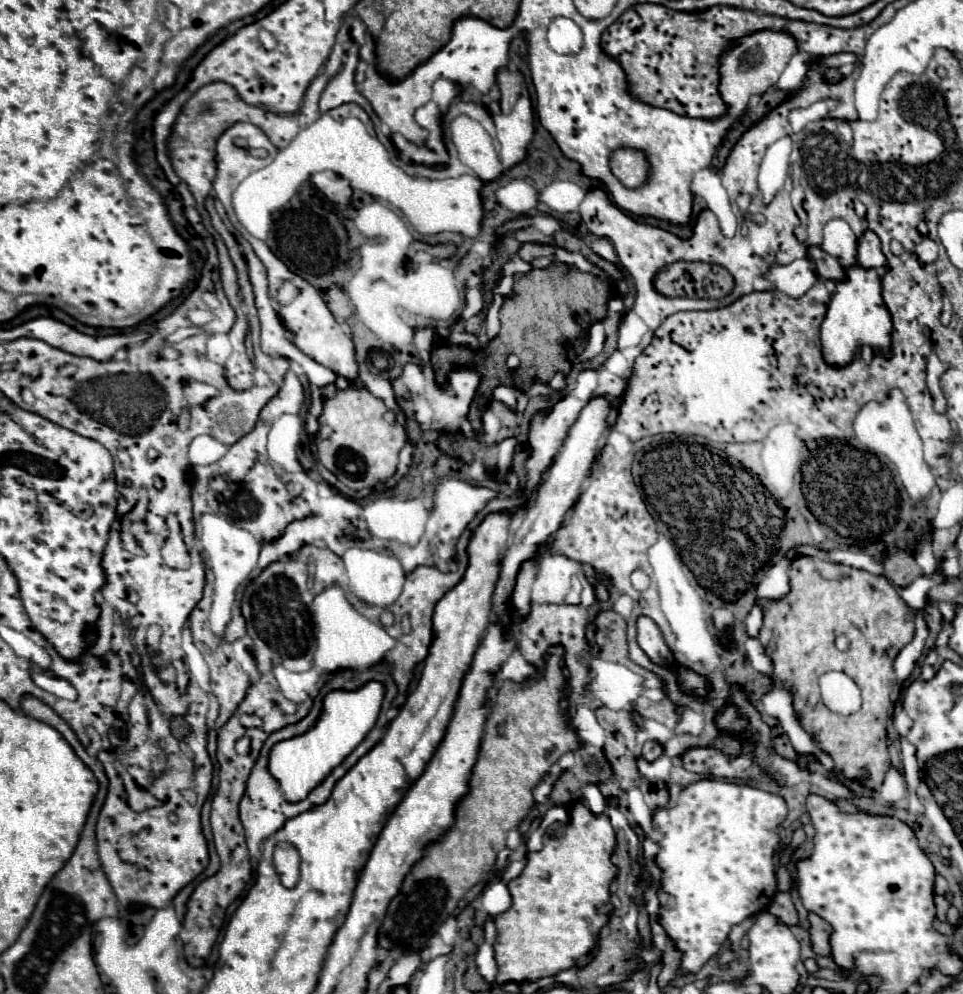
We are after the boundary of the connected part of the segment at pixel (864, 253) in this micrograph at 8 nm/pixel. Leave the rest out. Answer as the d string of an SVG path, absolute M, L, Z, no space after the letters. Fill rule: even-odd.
M865 230L863 236L859 238L859 246L857 246L857 260L863 268L877 268L883 270L887 266L887 260L881 252L881 240L875 232Z

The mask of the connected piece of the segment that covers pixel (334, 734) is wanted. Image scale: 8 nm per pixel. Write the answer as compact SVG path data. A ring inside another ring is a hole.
M367 682L357 690L331 690L323 698L323 708L315 724L301 736L277 742L269 754L269 772L279 782L287 802L305 800L365 738L377 722L385 686L381 682Z

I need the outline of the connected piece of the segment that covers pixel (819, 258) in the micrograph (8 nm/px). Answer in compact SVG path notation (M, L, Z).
M811 246L809 248L809 260L815 264L817 274L821 278L827 278L827 280L843 280L845 278L843 266L837 262L837 258L829 256L819 246Z

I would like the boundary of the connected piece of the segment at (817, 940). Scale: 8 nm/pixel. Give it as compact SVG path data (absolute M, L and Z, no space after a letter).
M809 912L809 934L811 934L811 946L813 946L813 952L817 956L829 956L831 954L831 946L829 946L829 934L831 934L831 926L819 918L817 914Z

